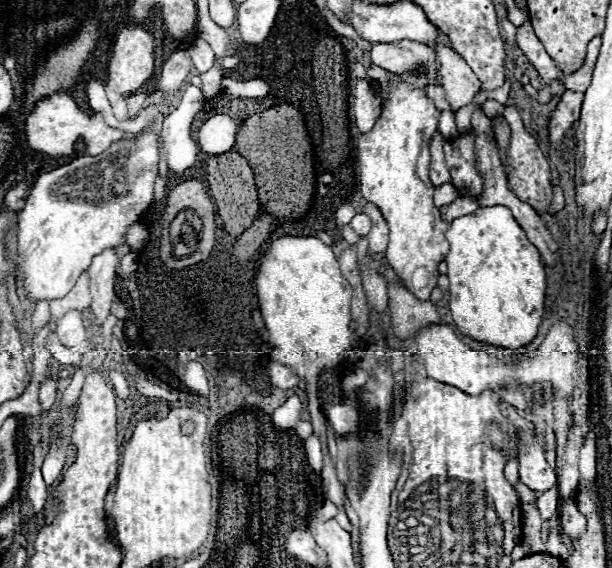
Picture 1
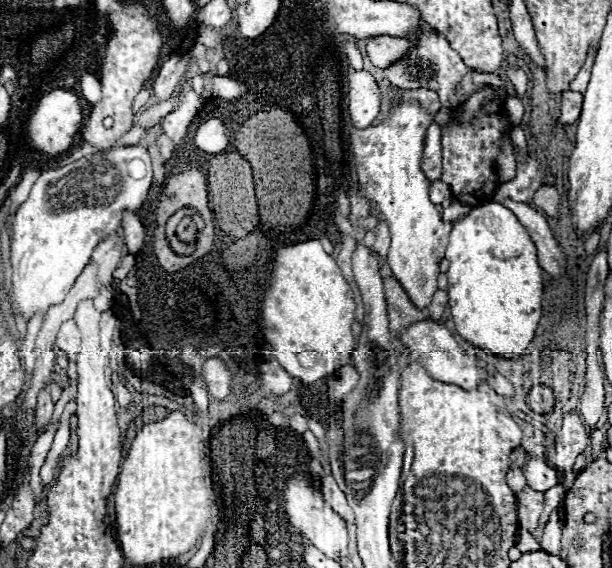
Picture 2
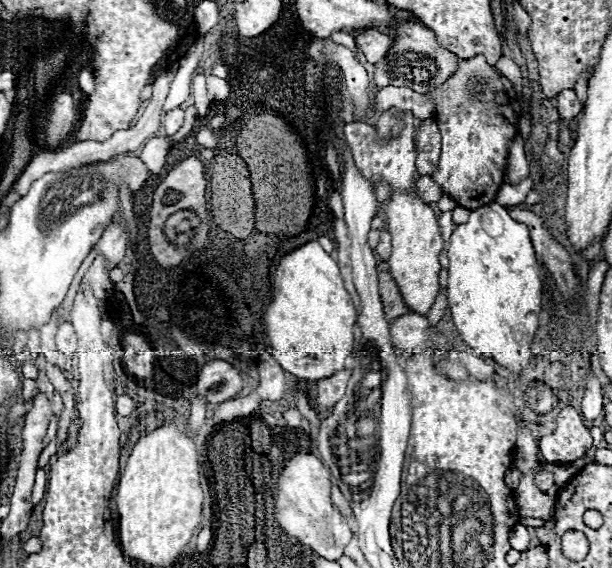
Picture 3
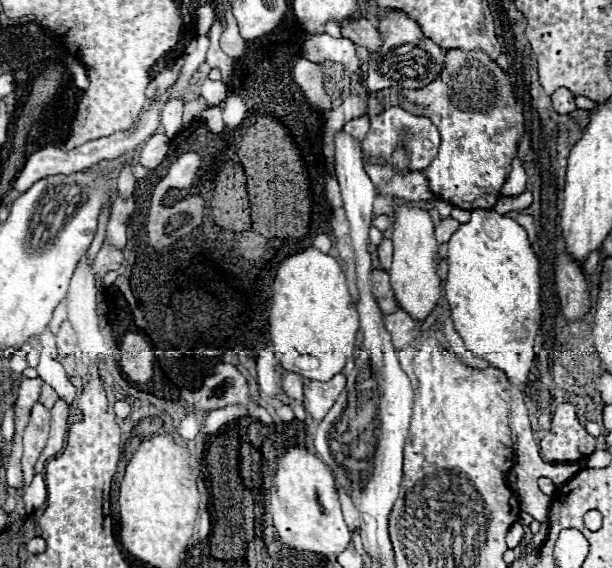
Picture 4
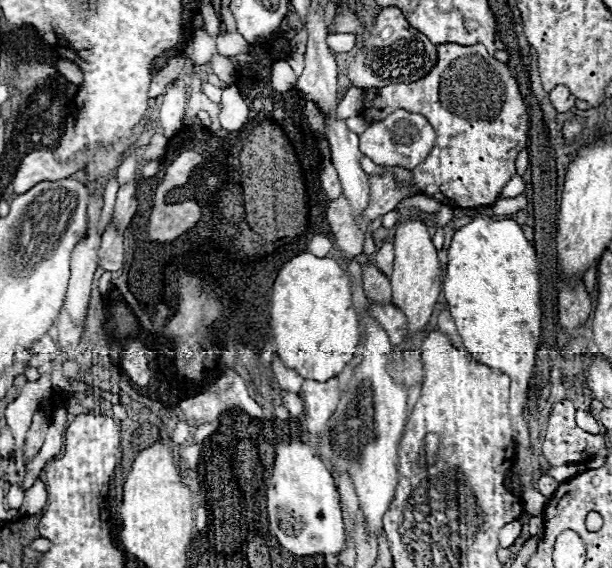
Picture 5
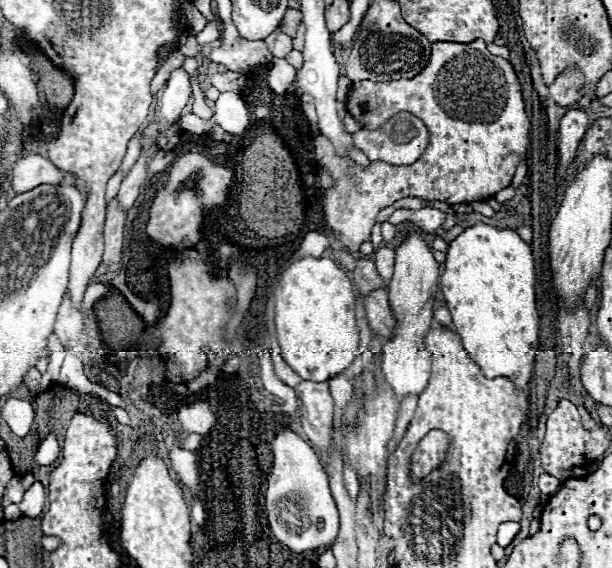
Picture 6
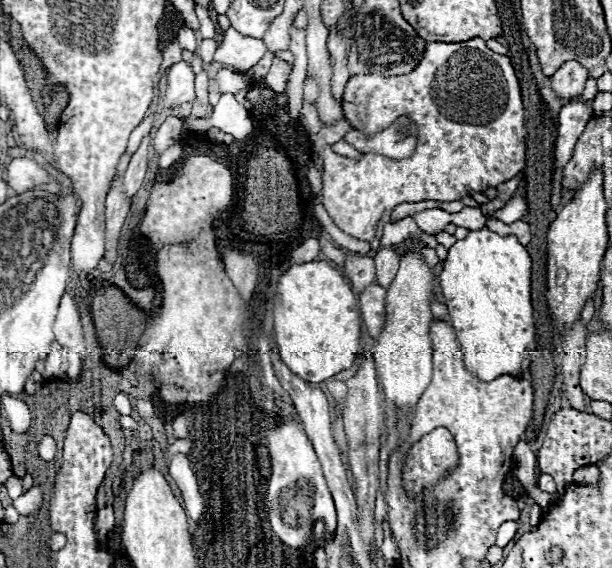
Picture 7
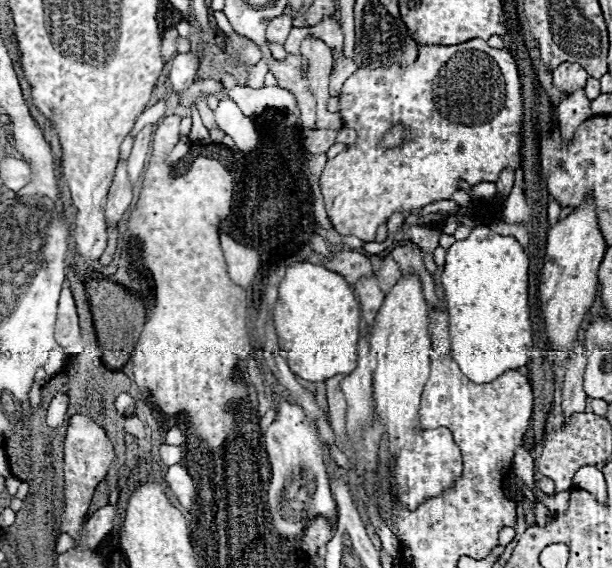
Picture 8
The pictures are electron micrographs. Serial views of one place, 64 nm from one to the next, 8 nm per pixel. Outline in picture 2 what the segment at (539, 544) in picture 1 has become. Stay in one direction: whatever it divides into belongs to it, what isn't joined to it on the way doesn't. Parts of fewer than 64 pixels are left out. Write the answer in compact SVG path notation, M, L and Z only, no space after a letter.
M528 486L518 494L520 526L526 528L530 534L534 534L538 528L538 520L542 514L542 498L544 498L544 494L538 494L538 492L530 490Z

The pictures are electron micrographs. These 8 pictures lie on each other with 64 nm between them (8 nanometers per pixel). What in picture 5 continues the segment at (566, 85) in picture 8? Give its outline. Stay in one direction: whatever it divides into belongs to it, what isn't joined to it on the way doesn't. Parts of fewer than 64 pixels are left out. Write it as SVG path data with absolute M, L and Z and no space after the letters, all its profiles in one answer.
M556 86L552 92L550 92L550 100L552 100L552 106L558 110L558 112L568 112L572 106L574 106L574 96L572 92L566 88L566 86Z

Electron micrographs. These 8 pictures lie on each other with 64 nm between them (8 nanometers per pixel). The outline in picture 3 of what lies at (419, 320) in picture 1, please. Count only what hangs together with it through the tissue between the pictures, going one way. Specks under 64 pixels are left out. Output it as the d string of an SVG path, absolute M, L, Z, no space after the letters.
M380 272L378 280L380 280L380 294L382 294L386 318L388 318L390 322L394 322L396 318L402 318L402 316L406 316L406 314L412 314L412 310L404 304L404 298L402 298L402 294L400 294L396 282L390 278L390 274Z

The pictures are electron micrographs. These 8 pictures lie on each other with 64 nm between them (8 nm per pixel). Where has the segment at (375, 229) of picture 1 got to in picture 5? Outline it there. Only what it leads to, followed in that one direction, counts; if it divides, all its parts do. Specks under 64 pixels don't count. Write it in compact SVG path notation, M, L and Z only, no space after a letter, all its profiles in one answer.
M382 242L378 252L376 252L376 266L386 274L390 276L392 274L392 262L394 262L394 248L390 242Z

